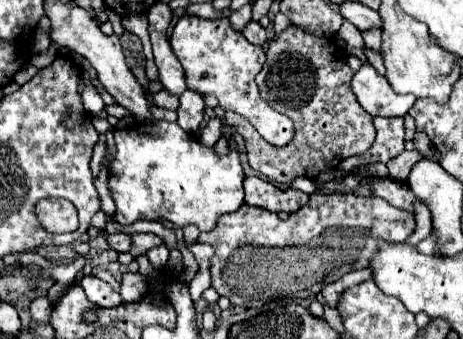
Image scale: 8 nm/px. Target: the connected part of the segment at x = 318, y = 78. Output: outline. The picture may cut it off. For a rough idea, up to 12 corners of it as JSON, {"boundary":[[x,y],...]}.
{"boundary":[[290,24],[260,96],[296,136],[268,144],[226,112],[250,166],[278,184],[370,150],[346,50]]}

